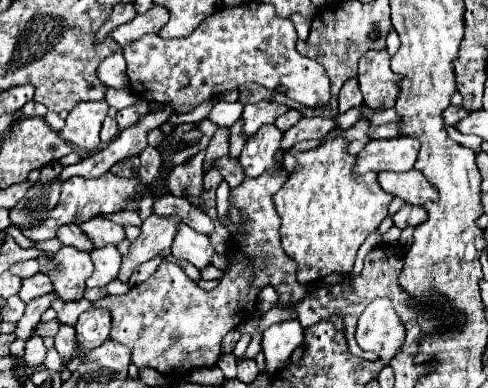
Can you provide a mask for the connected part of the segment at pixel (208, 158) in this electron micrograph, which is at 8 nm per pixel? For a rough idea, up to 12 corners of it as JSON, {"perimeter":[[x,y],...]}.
{"perimeter":[[219,128],[205,148],[209,168],[229,152],[229,128]]}

